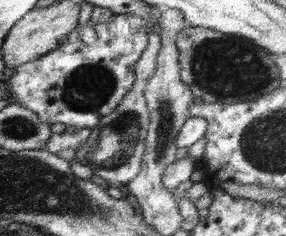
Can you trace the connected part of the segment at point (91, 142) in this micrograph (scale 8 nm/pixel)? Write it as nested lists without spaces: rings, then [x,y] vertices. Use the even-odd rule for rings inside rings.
[[[147,22],[147,49],[135,63],[135,80],[128,93],[119,101],[117,109],[102,118],[91,128],[82,145],[75,149],[75,157],[82,165],[88,165],[93,173],[115,185],[126,185],[135,179],[141,170],[141,159],[145,152],[145,137],[149,128],[149,107],[144,97],[147,79],[156,67],[161,39],[153,32],[153,22]]]

